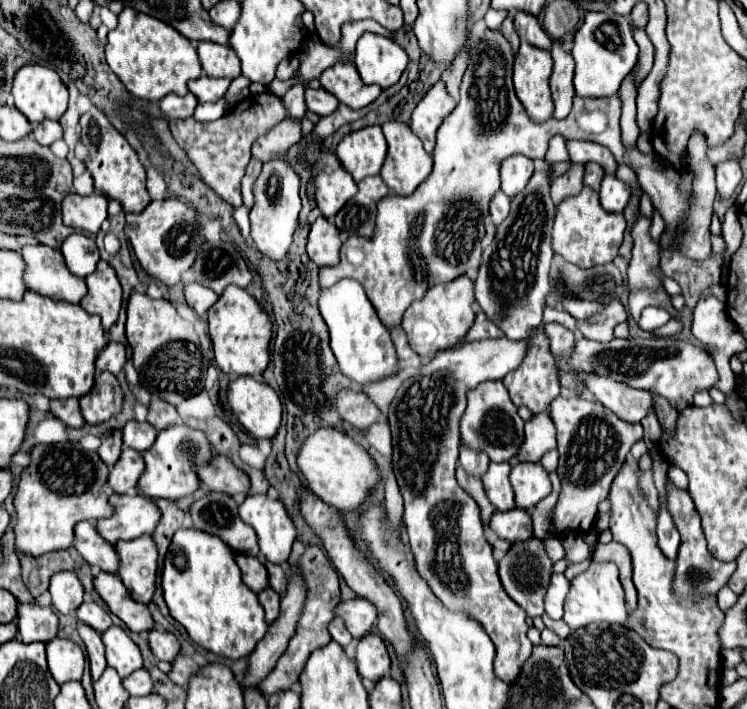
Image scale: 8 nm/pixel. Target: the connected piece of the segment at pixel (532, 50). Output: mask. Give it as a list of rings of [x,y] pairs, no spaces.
[[[515,13],[513,25],[521,39],[521,47],[517,51],[515,67],[513,67],[515,93],[517,93],[519,101],[523,103],[529,119],[541,123],[541,121],[549,119],[553,113],[553,101],[551,101],[551,91],[549,91],[549,77],[551,77],[551,67],[553,67],[549,49],[553,47],[553,39],[543,31],[543,27],[537,23],[537,19],[527,13]]]

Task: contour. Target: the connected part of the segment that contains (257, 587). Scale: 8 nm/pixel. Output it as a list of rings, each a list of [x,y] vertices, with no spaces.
[[[237,555],[237,565],[243,573],[243,581],[255,591],[263,591],[263,587],[269,585],[269,579],[267,579],[267,569],[263,565],[263,561],[259,557],[251,557],[251,555]]]

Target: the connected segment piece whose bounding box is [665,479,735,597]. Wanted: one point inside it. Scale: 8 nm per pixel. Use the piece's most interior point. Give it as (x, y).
(698, 571)

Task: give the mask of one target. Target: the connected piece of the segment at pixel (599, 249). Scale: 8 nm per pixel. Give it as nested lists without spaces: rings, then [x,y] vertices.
[[[583,187],[579,195],[565,199],[557,205],[557,215],[551,231],[551,247],[557,255],[561,255],[567,263],[577,267],[595,267],[615,259],[625,231],[625,217],[623,213],[607,213],[601,203],[599,195],[591,191],[591,187]]]

